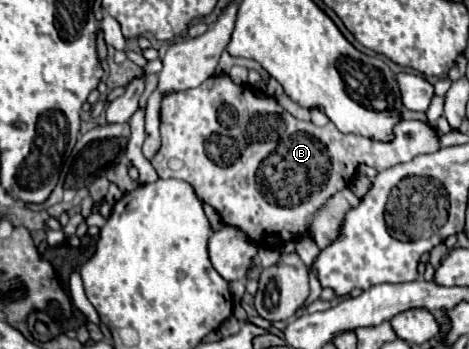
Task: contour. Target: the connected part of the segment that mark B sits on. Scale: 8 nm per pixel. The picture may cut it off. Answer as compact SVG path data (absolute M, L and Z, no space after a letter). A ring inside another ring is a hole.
M221 74L221 76L211 76L211 78L207 78L207 80L205 80L201 86L197 86L197 88L189 88L189 90L183 90L183 92L173 92L173 94L169 94L169 96L163 96L163 100L161 100L161 148L159 148L159 152L153 156L151 164L153 164L153 168L157 170L159 178L177 178L177 180L189 182L189 184L193 186L193 190L197 192L197 196L199 196L201 200L205 200L207 204L211 204L211 206L217 210L217 214L221 216L221 220L223 220L225 224L229 224L229 226L233 226L233 228L245 232L253 244L257 244L257 246L279 246L279 244L283 244L283 242L297 240L299 236L313 236L313 234L311 234L311 222L313 222L315 212L317 212L335 192L345 190L345 188L351 184L351 180L353 180L353 176L355 176L355 172L357 172L357 168L359 168L361 164L367 164L367 166L373 166L373 168L377 168L377 170L383 170L383 168L391 168L391 166L395 166L395 164L399 164L399 162L409 162L409 160L415 158L417 154L435 152L435 150L439 150L439 148L441 148L441 144L439 144L439 134L437 134L437 130L435 130L433 126L425 124L425 122L419 122L419 120L399 120L399 122L395 124L395 128L393 128L393 140L391 140L391 142L369 140L369 138L357 136L357 134L343 134L343 132L337 130L337 126L335 126L333 122L329 122L329 124L323 126L323 128L317 128L317 126L311 124L311 122L303 122L303 120L293 118L285 108L281 108L281 106L277 104L275 98L271 98L271 96L257 96L251 86L247 86L247 84L235 84L227 74ZM315 194L319 194L319 204L311 204L311 196L315 196Z

